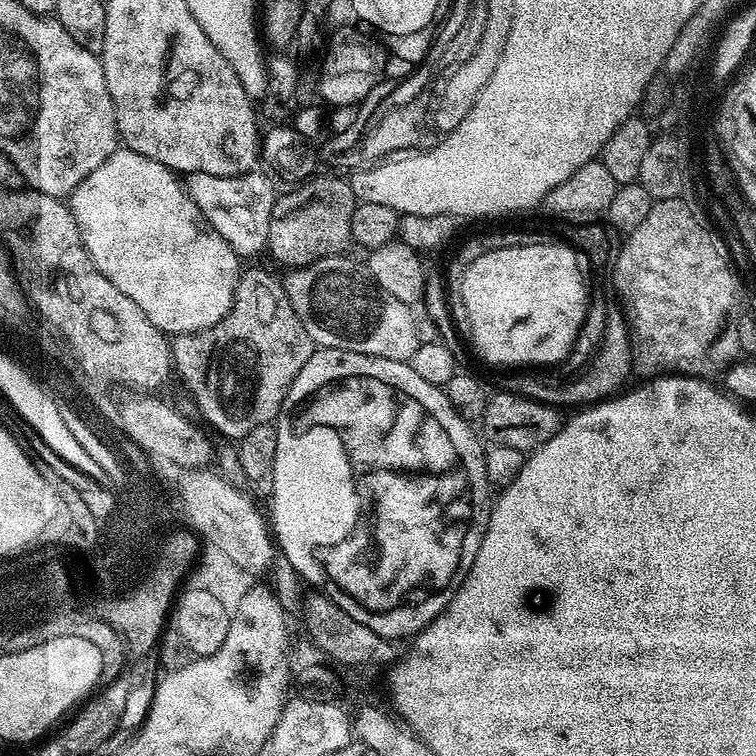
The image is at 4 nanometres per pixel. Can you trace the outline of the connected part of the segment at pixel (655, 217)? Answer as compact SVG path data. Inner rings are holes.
M677 198L674 200L658 200L655 201L652 205L652 209L650 210L650 214L646 214L646 219L642 221L641 224L638 225L638 230L634 230L633 232L627 233L624 245L620 248L620 253L618 251L614 256L614 265L616 264L616 288L615 291L619 293L621 296L625 296L626 299L632 300L632 309L634 309L634 314L632 315L632 323L631 327L634 329L634 355L639 359L640 368L643 369L643 372L649 376L649 378L655 378L661 374L683 374L686 376L698 376L701 378L712 378L712 375L723 373L724 369L728 367L729 364L733 363L737 359L738 353L740 352L740 343L738 342L738 326L742 319L742 313L740 313L740 304L742 308L742 294L740 298L740 284L736 281L736 273L737 269L734 267L734 263L732 261L732 256L728 252L728 247L725 244L725 237L723 235L716 233L716 228L714 225L708 221L708 216L703 207L699 203L693 202L691 204L690 201L684 200L685 198Z

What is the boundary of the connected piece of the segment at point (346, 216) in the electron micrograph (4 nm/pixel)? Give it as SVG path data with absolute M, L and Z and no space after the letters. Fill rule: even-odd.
M320 174L302 191L308 197L304 204L292 212L273 217L267 228L267 253L288 270L304 268L324 257L343 255L352 241L350 219L358 201L351 181Z

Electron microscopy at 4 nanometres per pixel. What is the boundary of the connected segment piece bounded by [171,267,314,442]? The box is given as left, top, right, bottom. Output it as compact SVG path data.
M248 267L241 271L236 283L232 309L214 326L197 332L179 333L171 345L175 375L184 379L197 410L232 442L250 434L254 426L275 421L294 378L298 378L302 366L306 366L314 351L310 334L306 334L306 326L302 326L302 318L298 318L294 306L290 306L281 277L271 276L264 268Z

